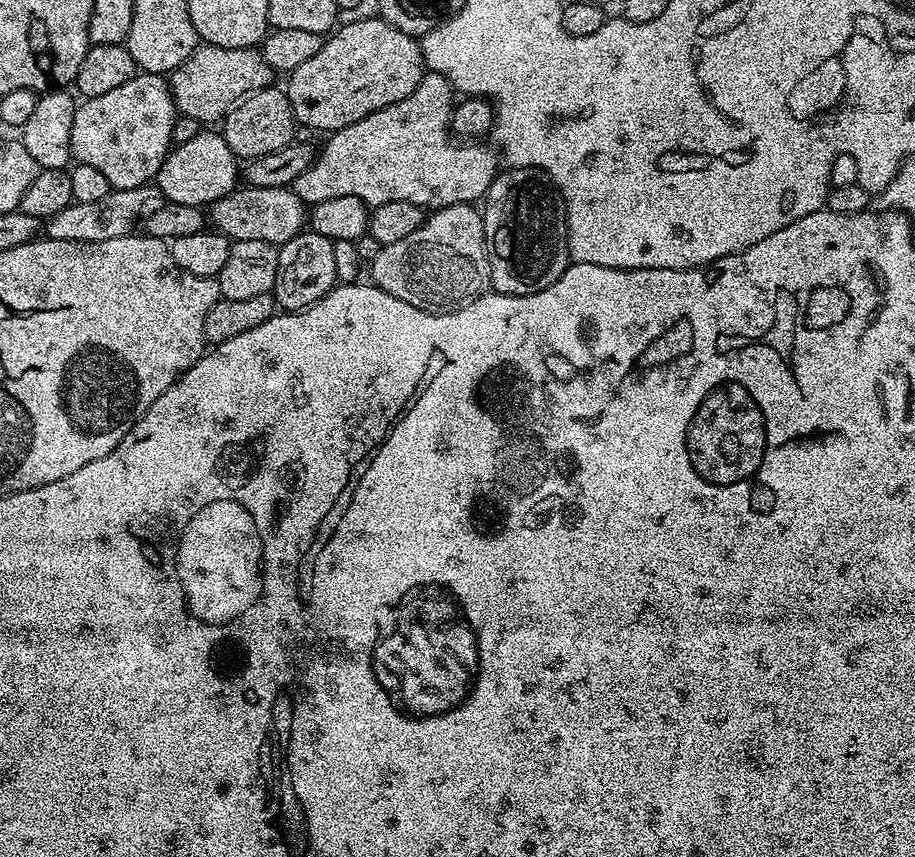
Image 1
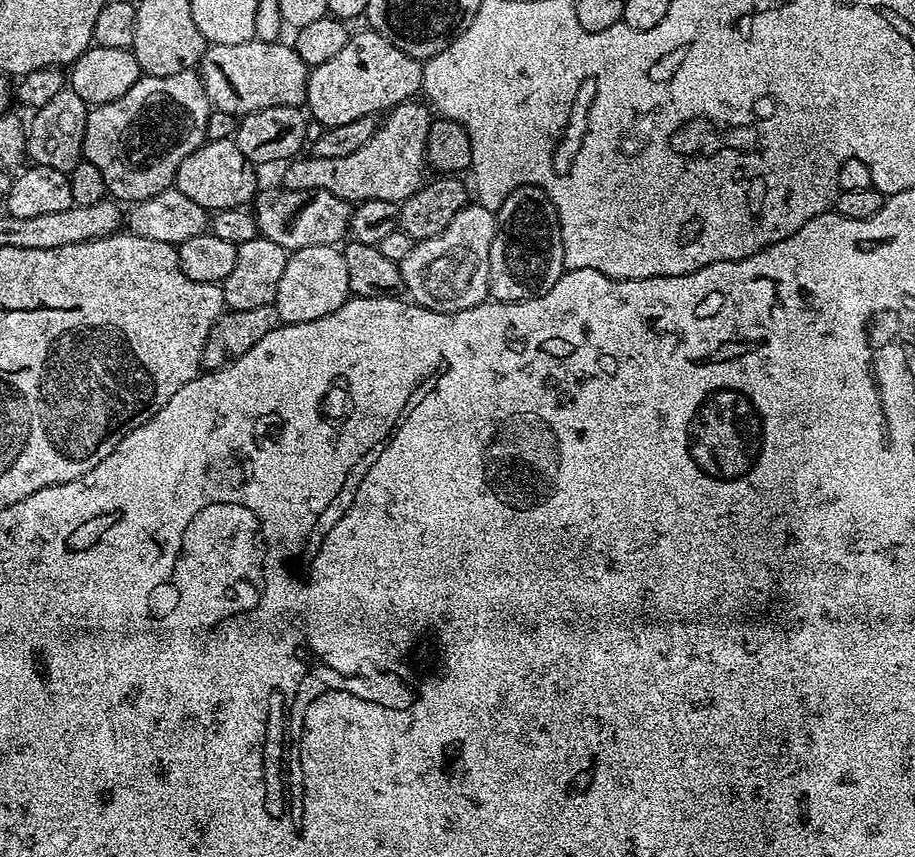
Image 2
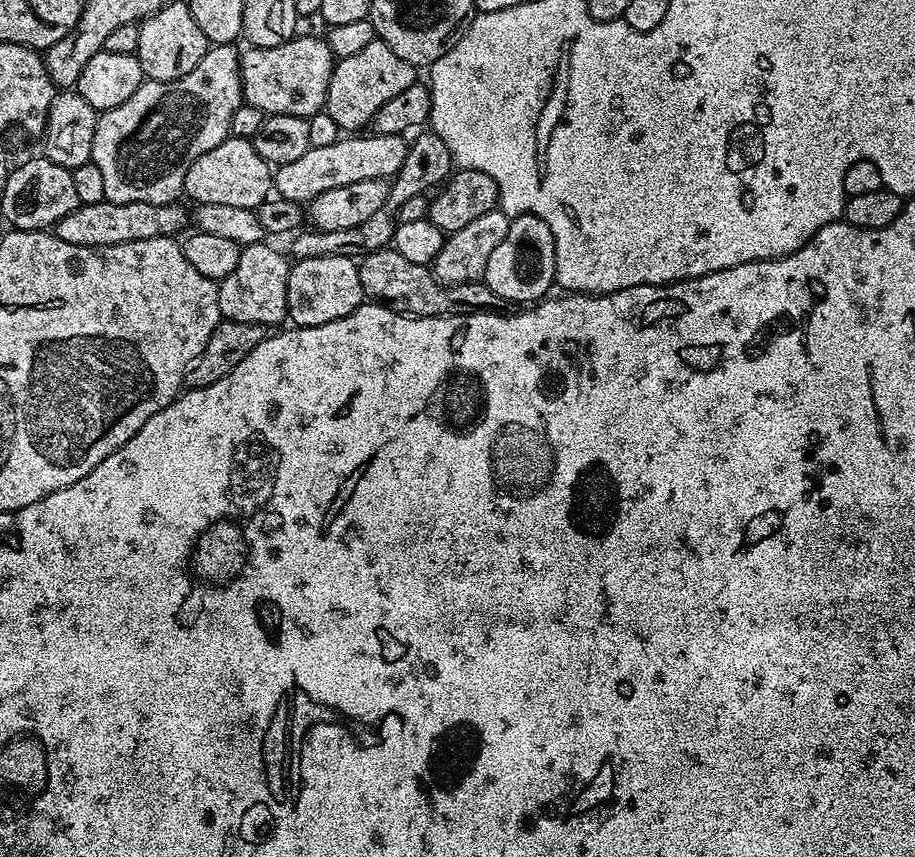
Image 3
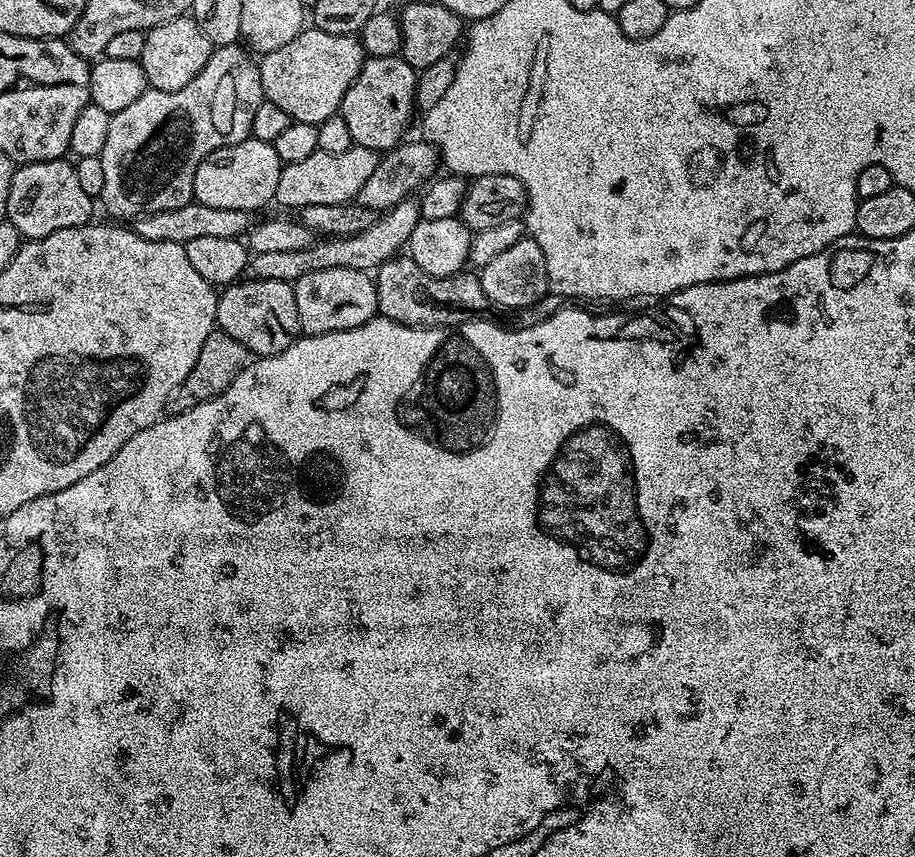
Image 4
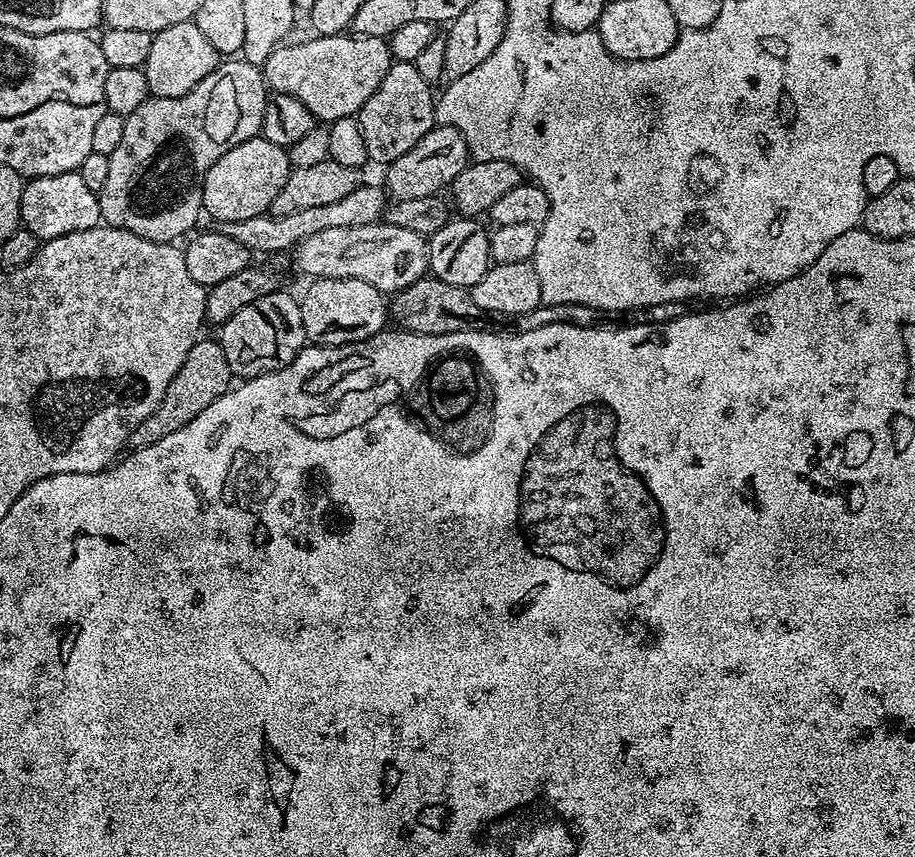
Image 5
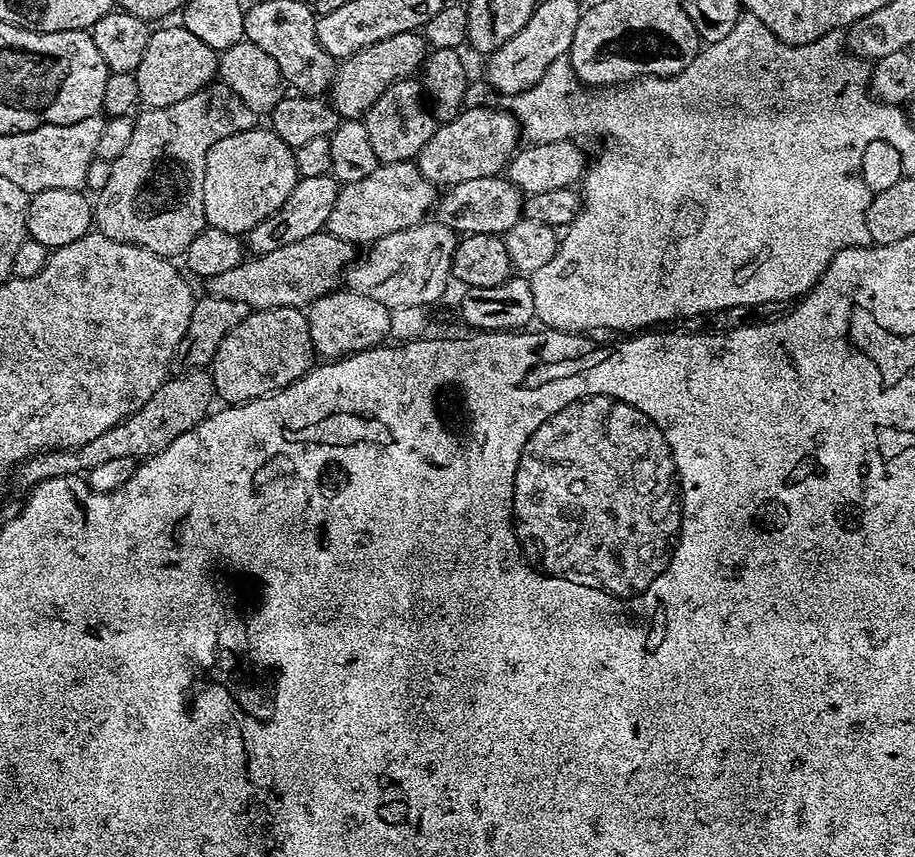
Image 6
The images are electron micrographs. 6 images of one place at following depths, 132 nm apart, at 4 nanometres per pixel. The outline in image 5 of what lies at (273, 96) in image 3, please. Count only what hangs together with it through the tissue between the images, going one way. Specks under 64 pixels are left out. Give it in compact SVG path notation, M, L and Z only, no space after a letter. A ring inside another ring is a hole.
M341 34L338 36L317 36L312 40L304 40L301 44L278 46L270 54L270 58L262 66L262 75L267 87L273 93L284 93L302 102L317 121L333 122L347 116L355 117L363 106L382 86L382 78L393 66L391 43L382 36L358 36L355 34Z

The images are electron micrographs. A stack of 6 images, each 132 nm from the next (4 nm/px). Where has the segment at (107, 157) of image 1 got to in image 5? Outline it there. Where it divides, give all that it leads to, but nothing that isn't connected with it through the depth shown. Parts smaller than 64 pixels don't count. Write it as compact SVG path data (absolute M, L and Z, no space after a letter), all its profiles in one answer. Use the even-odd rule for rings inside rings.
M225 59L222 67L202 78L194 90L178 98L152 96L126 117L122 142L118 142L108 157L110 175L106 178L106 186L102 186L98 193L100 219L107 227L125 228L159 244L179 241L179 236L187 237L193 231L191 228L195 226L196 219L202 216L204 175L210 166L214 166L214 162L218 162L220 155L228 148L257 139L261 135L265 101L262 98L260 100L260 95L266 92L266 81L260 74L248 76L248 71L250 65L247 60Z

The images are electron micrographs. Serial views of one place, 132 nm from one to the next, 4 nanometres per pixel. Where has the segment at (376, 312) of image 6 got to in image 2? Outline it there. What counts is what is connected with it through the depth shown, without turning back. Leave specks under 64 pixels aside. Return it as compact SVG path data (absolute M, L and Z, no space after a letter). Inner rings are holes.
M331 244L306 246L291 253L286 262L286 270L282 270L278 294L274 301L280 315L280 323L314 322L318 318L326 318L326 314L334 314L334 310L338 310L350 298L349 286L346 258L339 247Z

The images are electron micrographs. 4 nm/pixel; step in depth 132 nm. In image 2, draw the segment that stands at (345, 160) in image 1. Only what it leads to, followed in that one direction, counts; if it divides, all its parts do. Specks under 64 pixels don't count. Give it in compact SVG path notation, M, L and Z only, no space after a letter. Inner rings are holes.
M413 98L391 109L379 121L370 142L358 146L354 154L346 154L346 158L318 158L304 154L293 159L285 167L289 168L284 172L283 187L290 190L330 190L330 194L338 194L338 198L349 202L385 200L396 204L410 198L410 194L417 192L426 180L426 134L434 119L429 105L418 101Z

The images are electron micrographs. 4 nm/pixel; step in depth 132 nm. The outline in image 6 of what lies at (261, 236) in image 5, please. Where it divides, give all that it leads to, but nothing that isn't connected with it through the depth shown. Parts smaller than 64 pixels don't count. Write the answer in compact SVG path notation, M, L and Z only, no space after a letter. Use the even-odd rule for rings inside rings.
M410 160L406 162L390 162L389 164L378 163L372 173L367 174L366 178L361 178L356 182L344 184L340 189L338 198L334 202L334 210L330 210L327 232L331 236L337 236L347 240L354 246L364 244L371 245L372 241L384 238L386 234L394 234L398 230L406 230L415 224L425 223L424 216L433 211L438 199L437 189L420 172L420 168Z

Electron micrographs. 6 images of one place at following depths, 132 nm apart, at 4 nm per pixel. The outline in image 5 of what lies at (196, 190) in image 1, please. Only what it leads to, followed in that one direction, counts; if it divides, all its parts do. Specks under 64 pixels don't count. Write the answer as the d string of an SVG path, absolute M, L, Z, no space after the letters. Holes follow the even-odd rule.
M263 138L228 148L204 175L203 211L207 215L209 212L216 222L242 222L242 218L263 216L278 198L289 171L287 151Z

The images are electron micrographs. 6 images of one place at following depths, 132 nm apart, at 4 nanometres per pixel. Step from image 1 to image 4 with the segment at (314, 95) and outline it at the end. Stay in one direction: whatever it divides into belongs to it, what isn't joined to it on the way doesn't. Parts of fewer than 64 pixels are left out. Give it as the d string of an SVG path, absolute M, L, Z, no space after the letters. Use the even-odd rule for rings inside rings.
M399 54L386 58L370 56L365 59L358 78L354 78L350 90L346 90L346 98L342 98L342 106L338 113L350 130L353 144L366 146L383 154L405 139L404 131L407 130L412 115L417 115L418 112L417 75L417 69L410 67Z

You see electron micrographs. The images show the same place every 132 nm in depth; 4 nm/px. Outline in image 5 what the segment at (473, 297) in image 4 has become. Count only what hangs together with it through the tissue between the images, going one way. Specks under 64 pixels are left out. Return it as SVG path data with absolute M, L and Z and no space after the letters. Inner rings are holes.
M426 274L421 280L411 284L409 288L403 288L401 292L397 292L391 297L390 320L397 329L423 336L454 334L455 332L530 334L530 330L542 330L542 326L550 326L551 324L595 328L601 323L602 314L592 306L546 303L541 303L540 307L530 310L526 314L487 312L474 302L469 289L450 286L450 282L442 282L437 280L435 276Z

